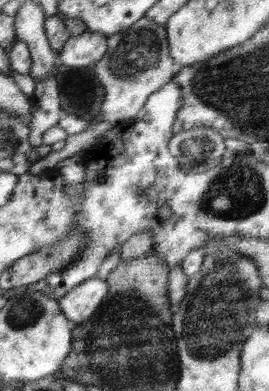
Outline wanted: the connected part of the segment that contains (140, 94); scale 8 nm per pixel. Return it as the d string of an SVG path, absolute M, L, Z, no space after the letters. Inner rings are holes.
M147 17L140 18L127 29L107 37L106 42L106 53L94 64L93 70L105 89L100 119L117 124L135 117L147 97L173 79L179 72L179 66L171 58L165 26L156 24Z

